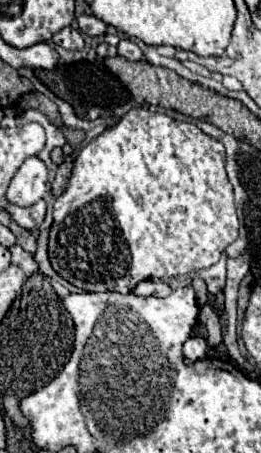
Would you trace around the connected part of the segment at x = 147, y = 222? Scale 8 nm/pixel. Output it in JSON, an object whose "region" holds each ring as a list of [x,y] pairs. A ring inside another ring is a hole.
{"region":[[[131,109],[115,127],[91,139],[75,159],[73,175],[53,207],[49,261],[53,269],[81,291],[131,293],[137,283],[153,277],[177,277],[211,267],[238,237],[239,219],[233,187],[225,173],[225,147],[199,127],[153,113]]]}

